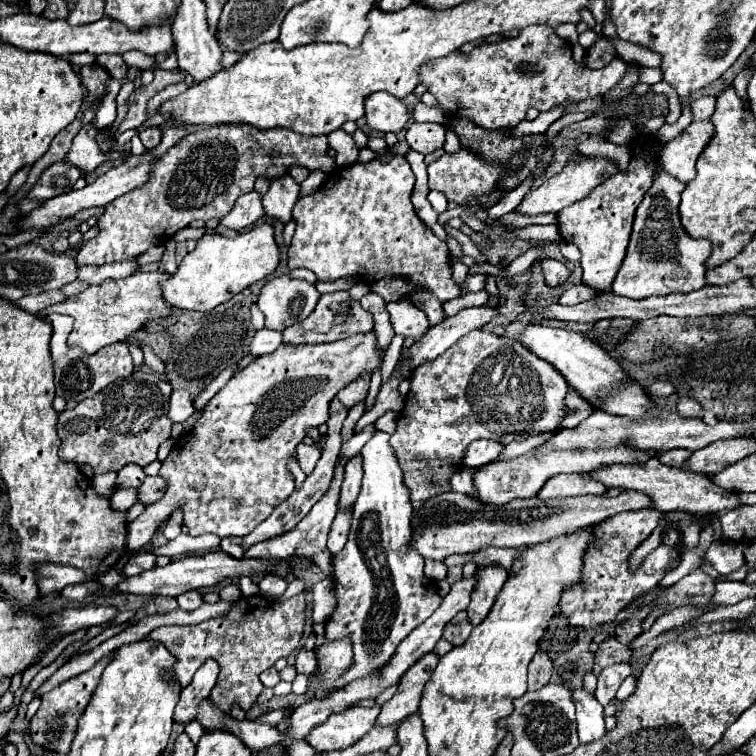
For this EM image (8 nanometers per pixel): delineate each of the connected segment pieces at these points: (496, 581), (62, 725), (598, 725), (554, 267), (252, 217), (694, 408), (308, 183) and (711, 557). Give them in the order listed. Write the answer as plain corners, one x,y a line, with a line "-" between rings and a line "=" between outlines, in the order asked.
484,565
476,569
476,587
472,589
472,601
468,605
468,619
472,625
478,625
490,611
496,595
500,593
508,571
500,565
=
108,657
100,659
90,671
86,671
78,677
72,677
72,679
64,681
62,685
58,685
56,689
52,689
50,693
42,695
42,705
40,705
40,709
36,711
36,715
30,723
30,733
32,733
34,743
38,743
46,749
58,751
58,753
68,753
70,751
78,719
82,717
86,705
90,703
90,697
92,697
94,689
98,687
98,681
102,677
102,671
104,671
106,663
108,663
=
574,689
576,701
576,721
580,745
594,743
606,735
604,727
604,707
584,689
=
542,259
540,261
540,267
542,267
542,273
544,273
544,279
550,287
556,287
556,285
562,285
570,271
564,267
564,263
560,261
554,261
554,259
=
252,191
248,195
242,195
236,199
234,209
220,219
220,225
226,229
238,229
240,231
244,227
254,225
262,215
264,215
262,199
256,191
=
684,397
678,401
678,415
684,415
684,417
698,417
702,413
702,407
692,401
692,397
=
313,171
307,179
300,184
300,197
310,195
324,185
327,176
322,171
=
714,541
708,551
706,557
708,561
716,567
716,571
720,575
730,575
744,565
744,553
742,543
730,543
730,541

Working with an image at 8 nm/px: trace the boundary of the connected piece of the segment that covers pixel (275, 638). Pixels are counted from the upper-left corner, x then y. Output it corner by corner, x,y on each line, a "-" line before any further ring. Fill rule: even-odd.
302,593
280,605
274,601
266,601
262,595
256,595
240,599
226,617
210,619
200,625
158,627
148,637
164,643
166,649
176,657
174,673
184,687
190,683
190,679
206,659
216,659
220,672
210,699
228,711
232,703
238,703
242,709
248,711
264,689
258,675
264,669
272,667
276,659
288,657
298,647
304,631
304,611
306,599

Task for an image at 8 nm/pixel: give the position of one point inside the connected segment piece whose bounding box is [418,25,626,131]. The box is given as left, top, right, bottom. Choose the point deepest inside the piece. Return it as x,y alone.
494,85

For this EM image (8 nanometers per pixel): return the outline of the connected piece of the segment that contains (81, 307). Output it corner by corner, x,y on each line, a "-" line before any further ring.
138,271
124,279
104,281
102,285
84,289
80,295
68,297
66,301
58,303
56,307
48,307
48,309
40,311
38,317
48,317
54,311
74,317
74,329
68,337
68,345
70,347
78,345
86,353
96,353
104,345
124,341
130,333
144,327
144,323
148,319
168,315
170,305
162,299
162,293
160,293
160,281
164,281
164,279
168,279
168,273

